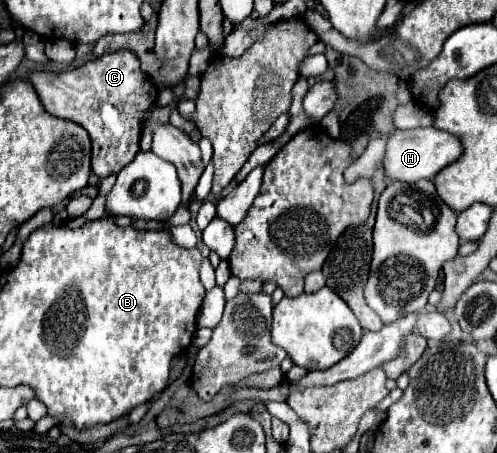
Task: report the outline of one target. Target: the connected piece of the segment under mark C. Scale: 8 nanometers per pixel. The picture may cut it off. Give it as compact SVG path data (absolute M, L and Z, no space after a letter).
M119 50L105 54L97 60L89 60L79 68L65 72L31 72L29 82L35 86L43 108L65 120L81 124L93 142L91 170L103 180L111 174L119 174L135 154L139 152L143 114L157 102L157 86L151 76L141 72L137 54Z

